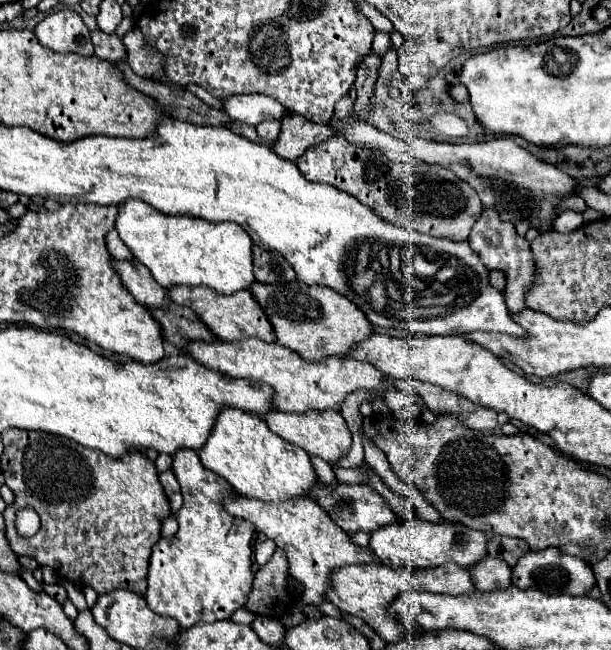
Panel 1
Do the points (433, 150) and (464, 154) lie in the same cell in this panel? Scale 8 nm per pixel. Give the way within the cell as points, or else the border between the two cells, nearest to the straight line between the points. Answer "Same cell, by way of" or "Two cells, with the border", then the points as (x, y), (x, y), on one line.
Same cell, by way of (447, 156)

